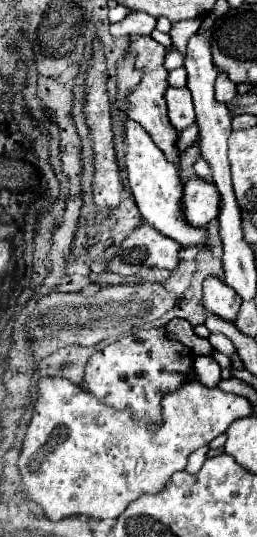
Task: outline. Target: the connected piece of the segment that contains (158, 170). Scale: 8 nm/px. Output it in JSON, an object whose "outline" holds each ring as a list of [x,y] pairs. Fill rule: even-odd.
{"outline":[[[124,120],[124,144],[126,144],[126,176],[132,190],[132,196],[140,208],[142,218],[154,226],[164,236],[176,240],[182,246],[196,246],[202,248],[206,244],[206,228],[194,228],[188,226],[180,212],[180,198],[182,198],[182,186],[178,178],[178,170],[174,164],[170,164],[164,156],[164,152],[152,142],[150,134],[134,120]]]}

